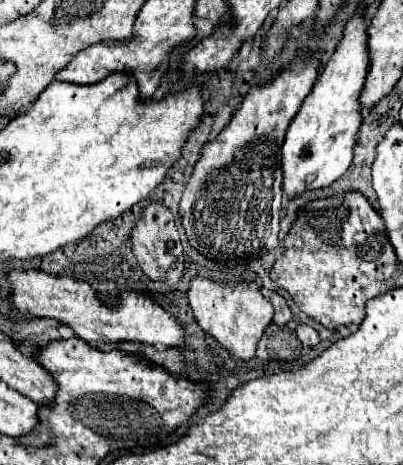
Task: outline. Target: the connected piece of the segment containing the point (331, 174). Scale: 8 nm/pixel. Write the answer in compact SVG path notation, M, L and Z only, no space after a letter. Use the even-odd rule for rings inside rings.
M354 16L344 30L342 42L324 66L324 72L286 132L282 144L282 190L288 200L300 198L306 190L318 190L334 184L348 170L352 162L354 136L360 128L358 94L366 78L366 68L366 22L362 16Z

